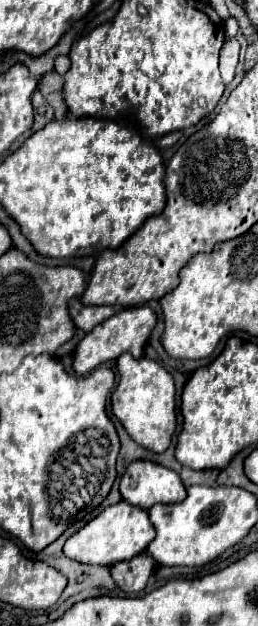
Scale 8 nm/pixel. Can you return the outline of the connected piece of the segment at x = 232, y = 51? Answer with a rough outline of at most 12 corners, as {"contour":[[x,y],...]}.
{"contour":[[227,38],[219,58],[221,78],[235,76],[240,43]]}

